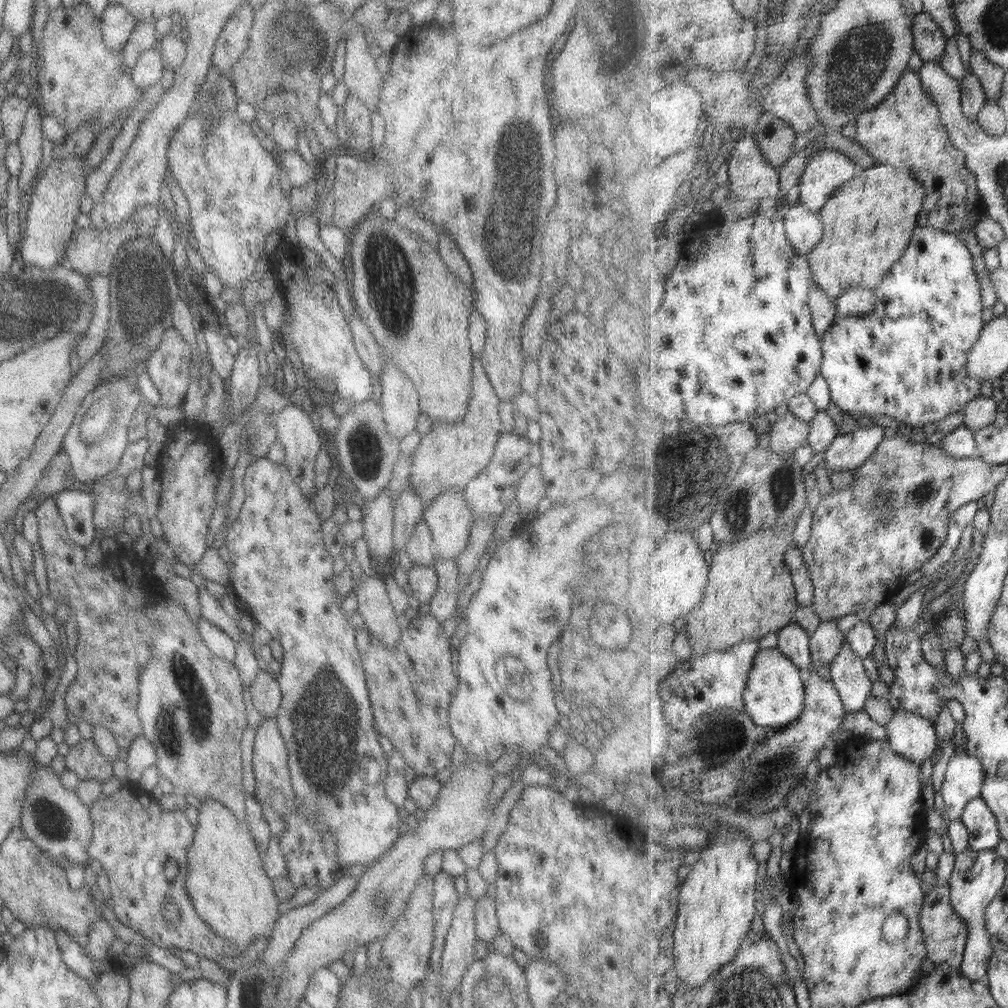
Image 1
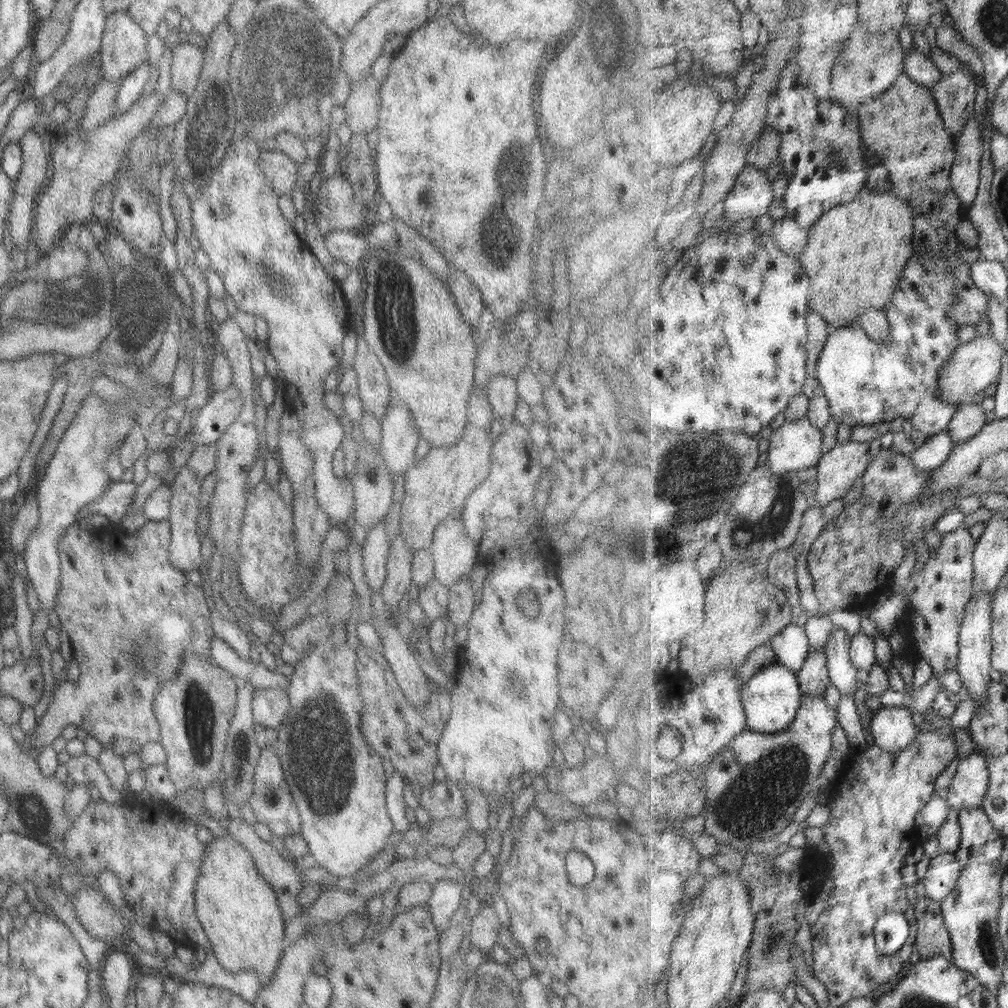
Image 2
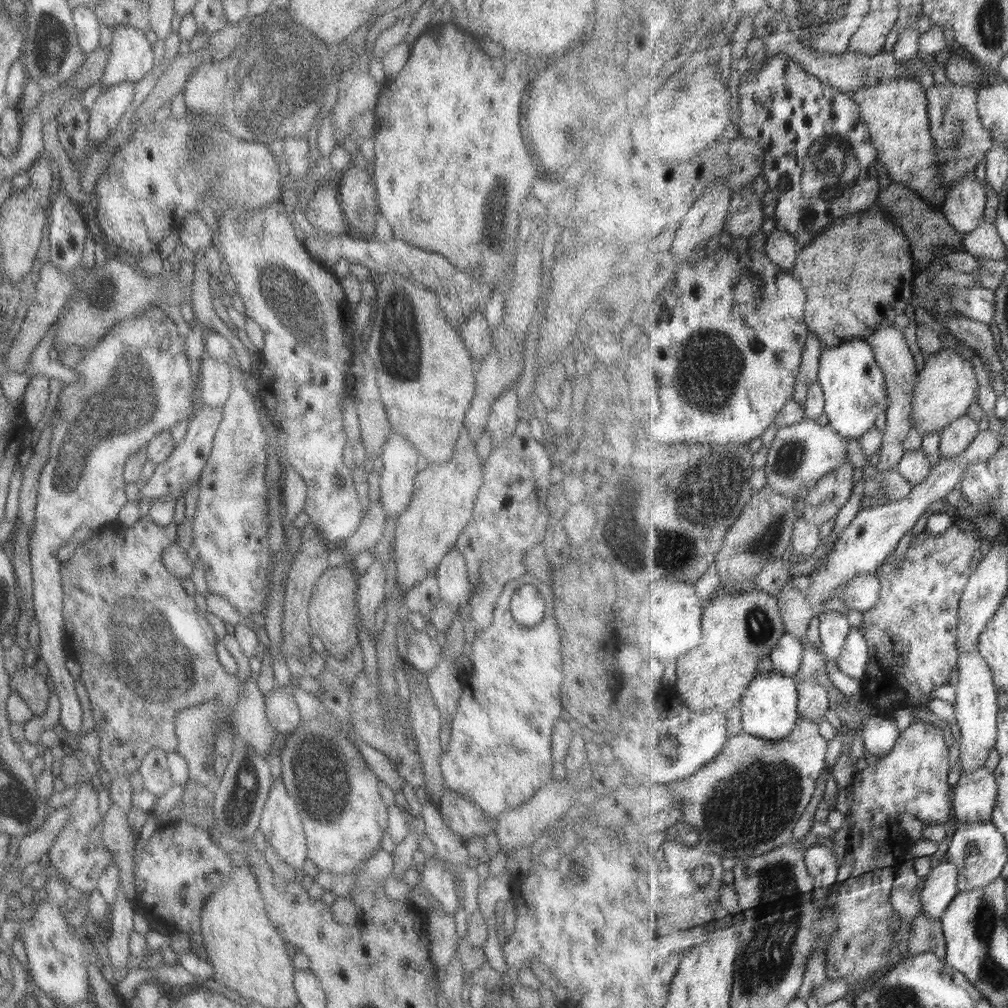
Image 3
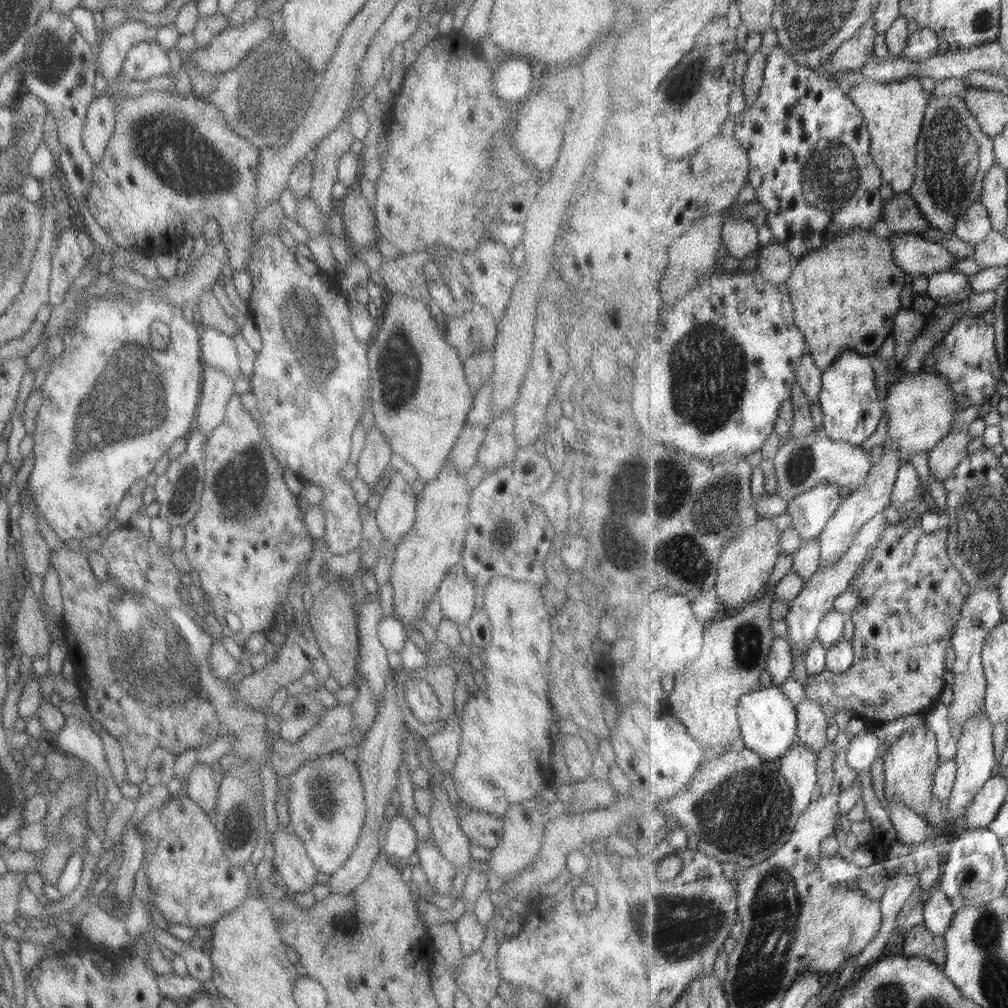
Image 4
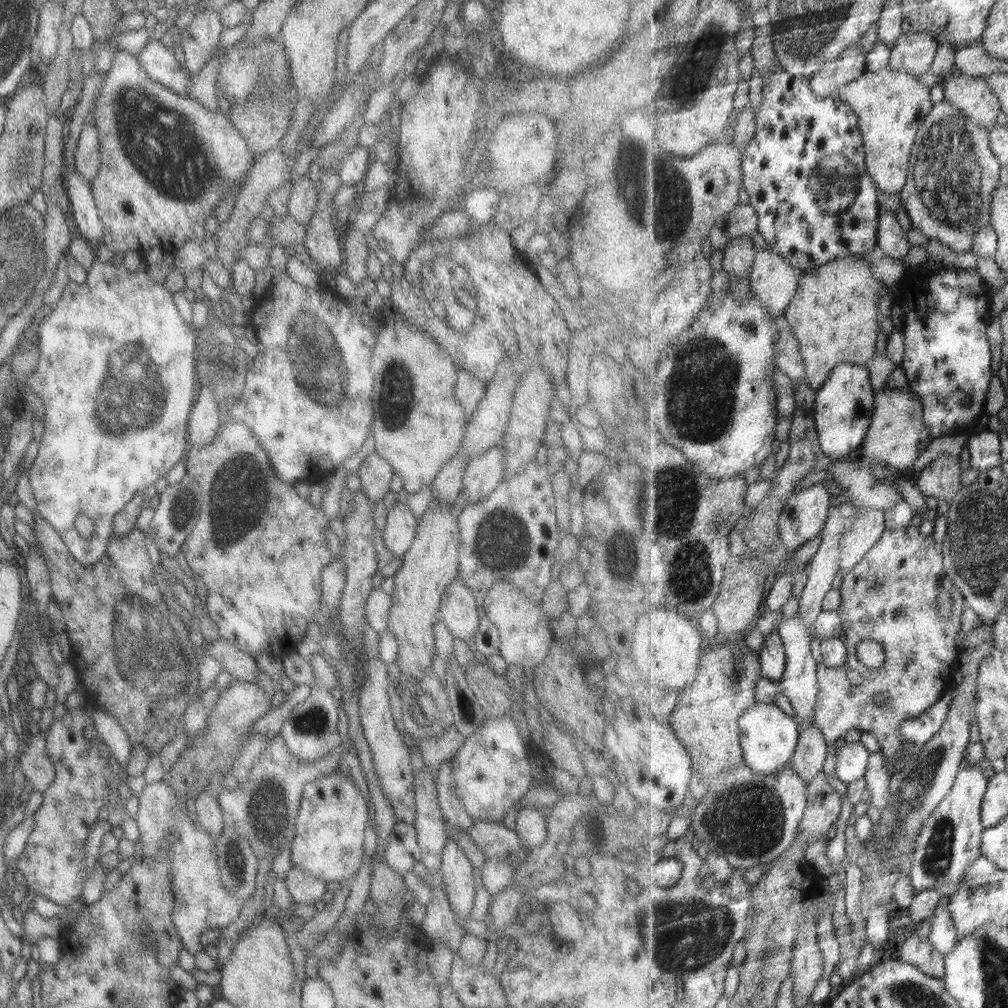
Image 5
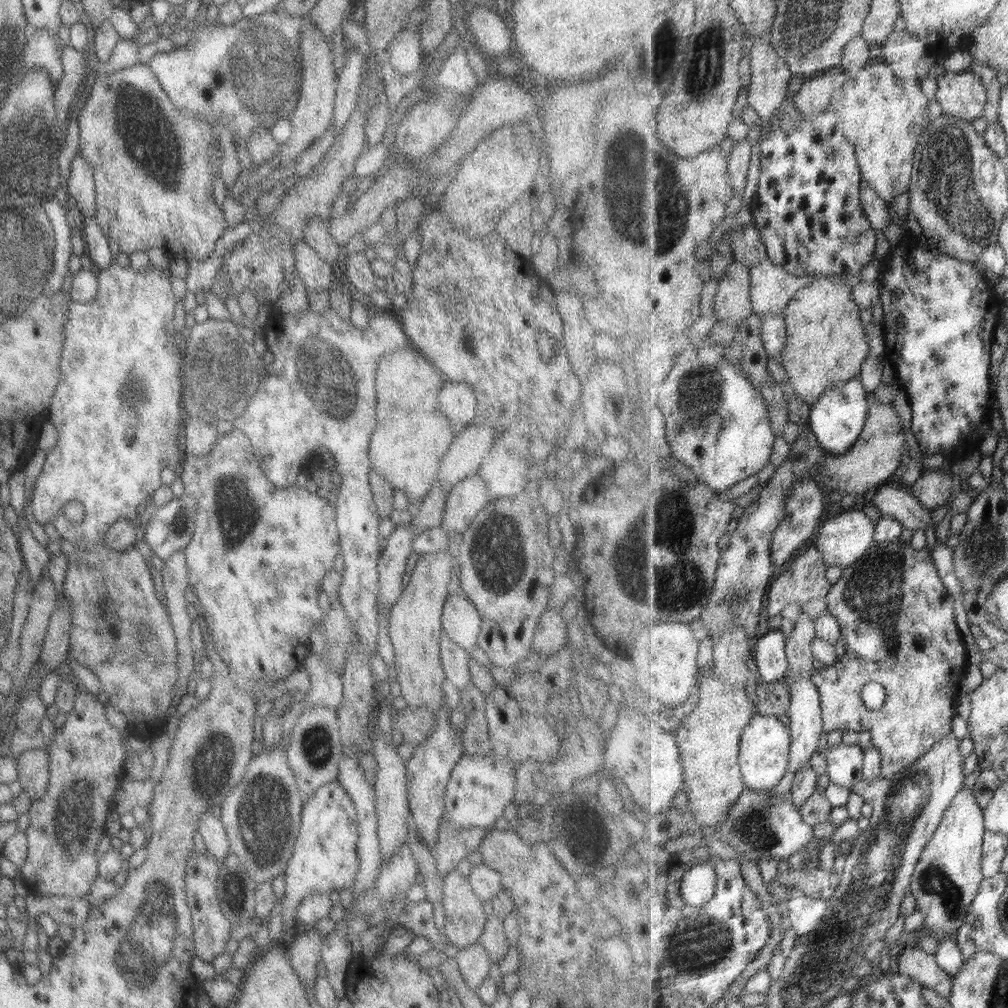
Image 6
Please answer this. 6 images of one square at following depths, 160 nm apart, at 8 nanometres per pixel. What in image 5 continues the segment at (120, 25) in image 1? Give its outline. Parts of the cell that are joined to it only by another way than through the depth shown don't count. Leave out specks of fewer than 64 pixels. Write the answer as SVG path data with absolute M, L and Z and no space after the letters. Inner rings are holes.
M149 40L135 53L135 58L153 82L158 82L181 97L188 96L187 86L194 74L183 66L181 60L174 58L171 48L159 41Z

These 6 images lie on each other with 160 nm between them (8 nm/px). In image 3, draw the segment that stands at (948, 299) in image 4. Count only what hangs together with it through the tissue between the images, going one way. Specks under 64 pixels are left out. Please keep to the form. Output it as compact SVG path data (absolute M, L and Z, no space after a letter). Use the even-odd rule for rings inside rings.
M952 285L945 293L952 298L958 312L962 312L965 317L989 325L995 322L995 290L987 290L982 285L965 287Z

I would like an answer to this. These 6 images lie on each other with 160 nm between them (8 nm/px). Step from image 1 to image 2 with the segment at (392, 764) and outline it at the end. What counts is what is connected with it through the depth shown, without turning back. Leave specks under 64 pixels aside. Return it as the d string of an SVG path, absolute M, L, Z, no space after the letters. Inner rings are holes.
M395 771L391 773L384 784L384 806L387 817L391 820L393 831L405 832L410 826L404 812L405 806L402 798L404 784L405 780Z

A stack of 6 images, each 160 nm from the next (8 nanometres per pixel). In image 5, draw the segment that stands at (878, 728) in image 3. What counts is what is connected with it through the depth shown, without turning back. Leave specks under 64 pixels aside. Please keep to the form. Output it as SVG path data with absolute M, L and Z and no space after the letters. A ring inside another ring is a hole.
M860 740L845 744L837 751L836 776L845 784L865 779L871 755Z

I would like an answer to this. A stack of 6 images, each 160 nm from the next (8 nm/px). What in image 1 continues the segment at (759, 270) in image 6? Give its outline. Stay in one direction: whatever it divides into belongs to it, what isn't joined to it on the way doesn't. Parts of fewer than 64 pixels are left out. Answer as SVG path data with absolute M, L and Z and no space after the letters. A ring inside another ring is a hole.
M797 203L784 215L786 233L799 254L808 255L822 239L824 224L820 212Z

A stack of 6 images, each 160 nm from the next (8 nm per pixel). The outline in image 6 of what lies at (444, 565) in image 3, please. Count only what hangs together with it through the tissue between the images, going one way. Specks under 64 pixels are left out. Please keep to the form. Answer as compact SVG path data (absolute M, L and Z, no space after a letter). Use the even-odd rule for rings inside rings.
M450 591L442 606L440 626L451 642L466 651L477 647L480 618L476 608L459 591Z

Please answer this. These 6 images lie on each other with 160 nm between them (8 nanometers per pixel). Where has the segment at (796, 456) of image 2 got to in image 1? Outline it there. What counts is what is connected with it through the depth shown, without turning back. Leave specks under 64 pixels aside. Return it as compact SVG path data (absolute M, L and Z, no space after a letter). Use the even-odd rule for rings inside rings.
M790 410L770 427L768 446L774 454L792 455L794 450L808 444L810 423L797 418Z

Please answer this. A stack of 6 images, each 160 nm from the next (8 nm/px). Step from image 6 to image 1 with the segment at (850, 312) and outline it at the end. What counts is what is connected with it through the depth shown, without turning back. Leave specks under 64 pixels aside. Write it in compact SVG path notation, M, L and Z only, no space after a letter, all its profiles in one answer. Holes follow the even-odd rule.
M877 165L869 170L859 170L849 182L837 189L831 200L820 211L824 224L822 239L807 255L813 273L813 282L824 288L832 300L841 298L848 288L861 286L877 291L891 268L901 260L914 237L926 197L926 187L915 178L908 166Z

